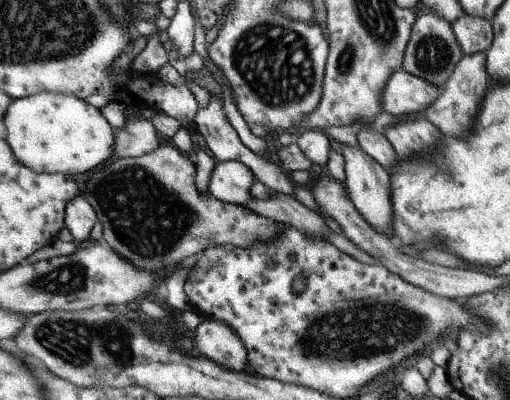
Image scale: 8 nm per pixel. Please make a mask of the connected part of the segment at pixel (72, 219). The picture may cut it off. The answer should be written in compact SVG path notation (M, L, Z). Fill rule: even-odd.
M77 194L64 207L64 226L71 232L72 239L79 242L89 238L89 231L95 225L94 209Z

